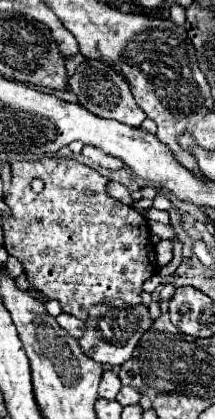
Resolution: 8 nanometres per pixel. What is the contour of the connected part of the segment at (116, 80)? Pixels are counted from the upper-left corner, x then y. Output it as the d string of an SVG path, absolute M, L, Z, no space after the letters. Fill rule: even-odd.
M83 61L77 67L77 73L69 79L69 87L71 91L77 95L77 101L91 111L97 117L105 117L105 119L115 119L119 123L131 125L131 127L141 127L145 113L137 107L129 85L125 83L125 79L121 75L117 75L111 67L107 67L105 63L99 61Z

